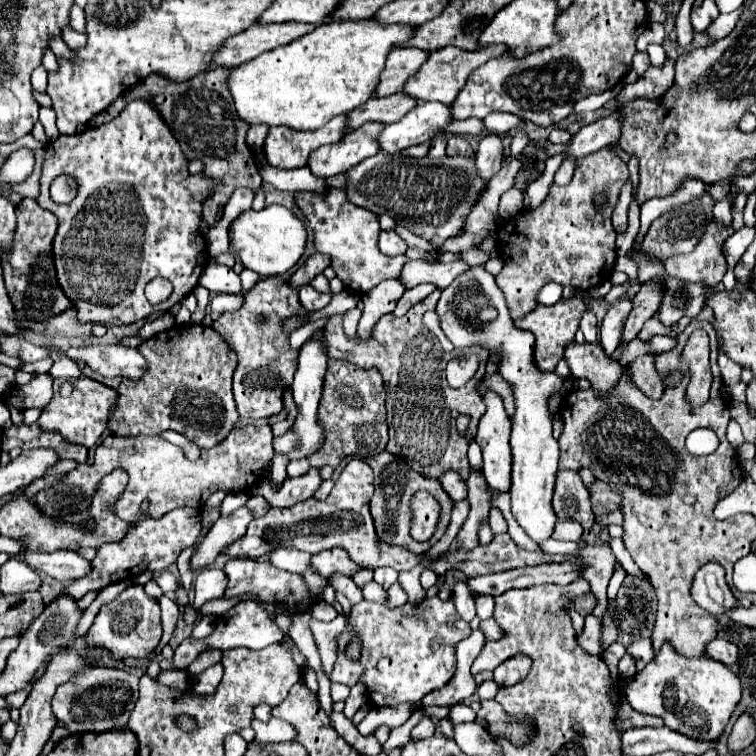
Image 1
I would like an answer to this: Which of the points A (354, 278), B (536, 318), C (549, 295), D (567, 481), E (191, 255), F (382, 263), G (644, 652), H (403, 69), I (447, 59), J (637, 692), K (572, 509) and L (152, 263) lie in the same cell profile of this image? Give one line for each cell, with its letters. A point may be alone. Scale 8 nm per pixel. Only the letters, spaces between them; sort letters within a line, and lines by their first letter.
A F
B
C
D K
E L
G
H
I
J

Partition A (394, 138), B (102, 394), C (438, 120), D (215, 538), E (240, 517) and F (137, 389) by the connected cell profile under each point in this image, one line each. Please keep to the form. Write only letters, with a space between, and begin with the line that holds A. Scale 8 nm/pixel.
A C
B
D E
F

